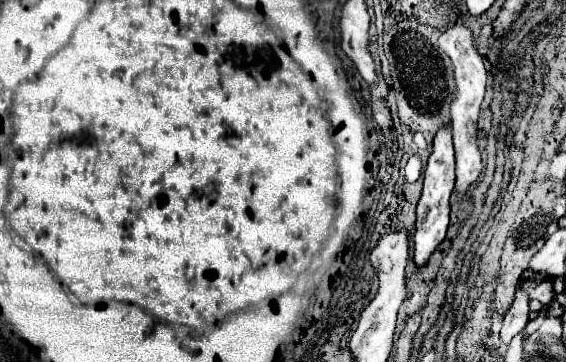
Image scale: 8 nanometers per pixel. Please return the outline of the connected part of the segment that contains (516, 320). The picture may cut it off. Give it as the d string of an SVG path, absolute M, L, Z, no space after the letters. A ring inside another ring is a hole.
M523 291L517 293L511 309L507 311L503 319L503 329L501 329L501 343L509 345L509 341L519 335L529 321L529 299Z

